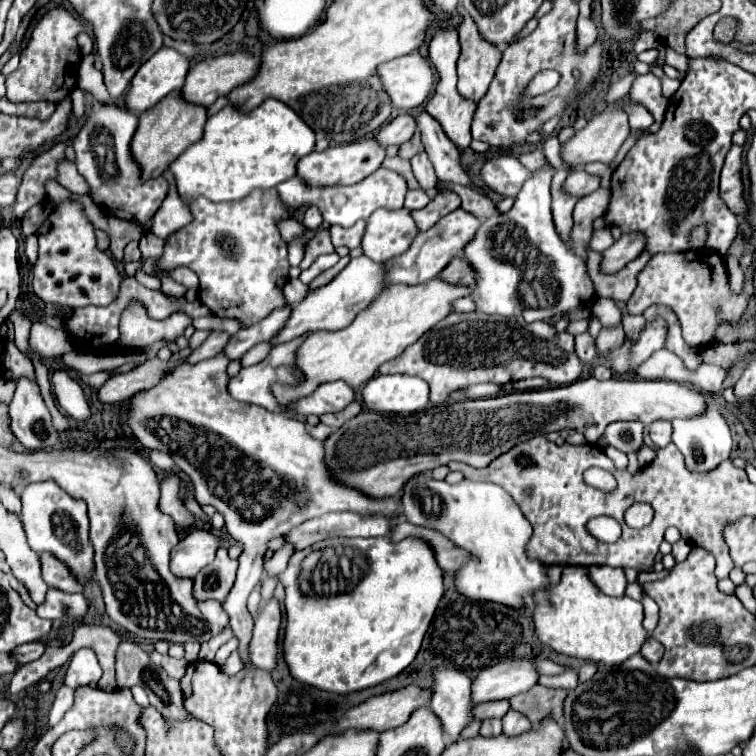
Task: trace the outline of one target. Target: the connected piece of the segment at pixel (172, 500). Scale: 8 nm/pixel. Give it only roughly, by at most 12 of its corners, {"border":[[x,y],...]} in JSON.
{"border":[[170,475],[162,483],[160,511],[178,525],[190,527],[192,513],[184,507],[180,479]]}

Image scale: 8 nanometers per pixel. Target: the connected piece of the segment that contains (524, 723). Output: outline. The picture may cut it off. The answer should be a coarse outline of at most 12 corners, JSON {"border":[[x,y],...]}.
{"border":[[508,711],[504,721],[506,735],[520,735],[532,727],[520,711]]}

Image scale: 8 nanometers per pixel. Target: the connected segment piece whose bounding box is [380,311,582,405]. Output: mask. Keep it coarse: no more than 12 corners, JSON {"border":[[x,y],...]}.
{"border":[[450,313],[380,367],[430,385],[578,379],[574,335]]}

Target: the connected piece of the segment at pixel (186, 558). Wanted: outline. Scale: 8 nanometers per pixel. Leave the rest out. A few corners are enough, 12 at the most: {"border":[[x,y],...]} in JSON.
{"border":[[190,531],[172,549],[170,569],[180,577],[212,563],[220,547],[214,533]]}

